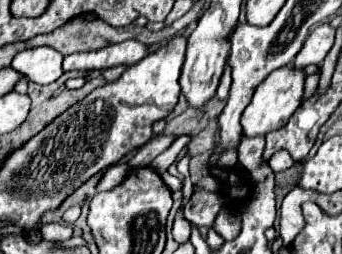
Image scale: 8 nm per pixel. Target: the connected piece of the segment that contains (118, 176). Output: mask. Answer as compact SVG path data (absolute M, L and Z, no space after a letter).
M115 164L111 168L105 170L105 174L101 176L101 180L97 182L97 192L101 190L111 190L113 184L119 184L119 180L123 180L123 176L127 174L127 164Z

